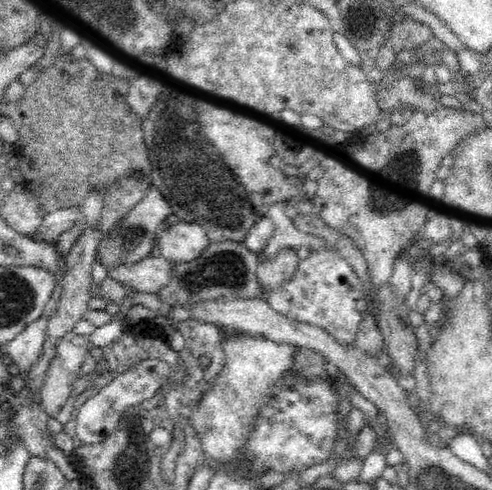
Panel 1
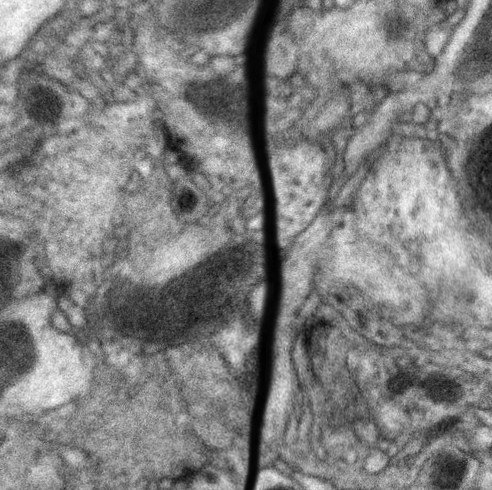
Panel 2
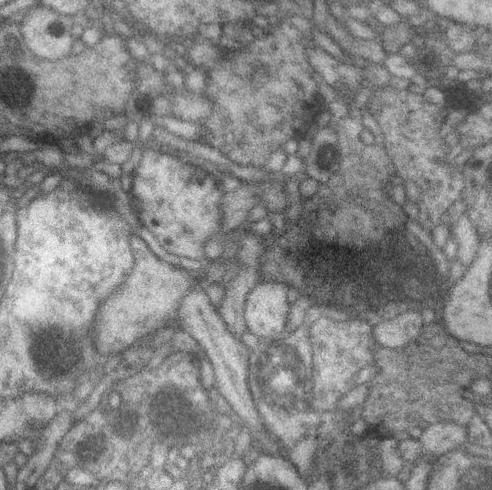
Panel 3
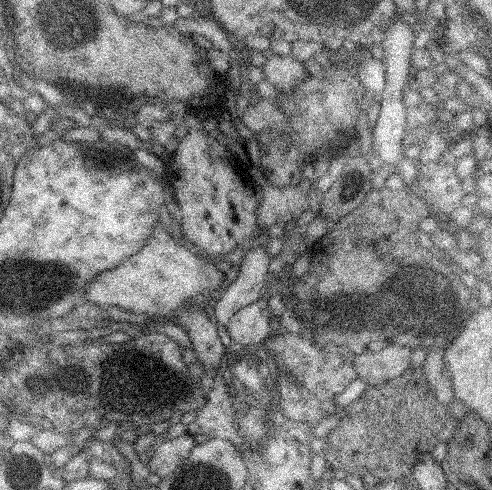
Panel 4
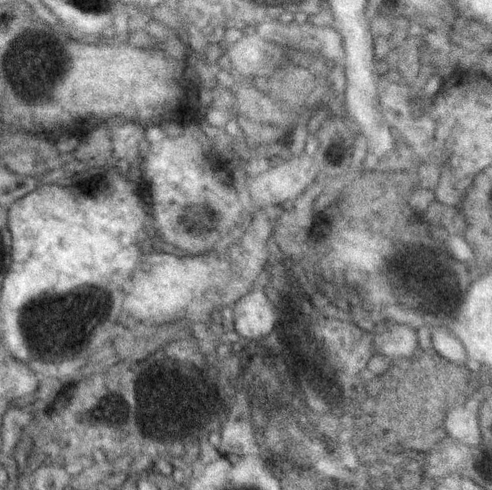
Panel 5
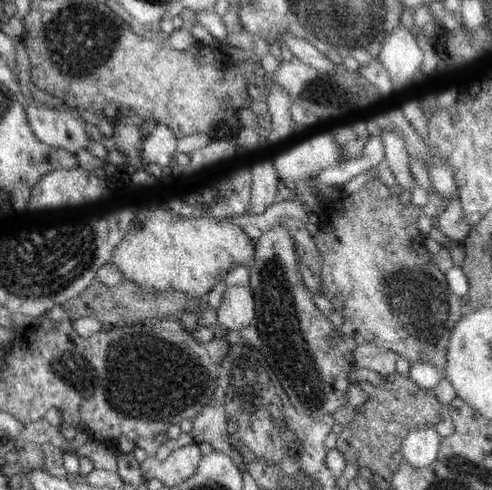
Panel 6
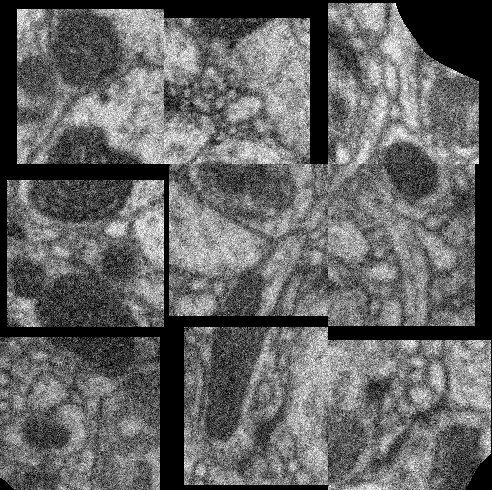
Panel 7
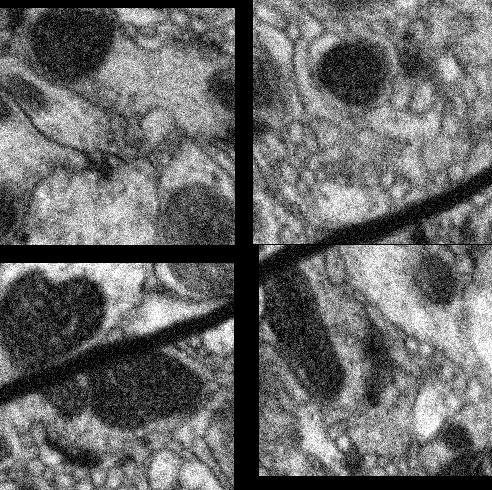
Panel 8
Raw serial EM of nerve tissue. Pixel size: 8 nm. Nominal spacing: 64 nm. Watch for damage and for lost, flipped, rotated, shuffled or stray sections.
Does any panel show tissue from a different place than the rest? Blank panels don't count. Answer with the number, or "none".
none

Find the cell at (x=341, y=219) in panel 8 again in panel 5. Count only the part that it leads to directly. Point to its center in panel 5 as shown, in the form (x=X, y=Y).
(x=281, y=184)

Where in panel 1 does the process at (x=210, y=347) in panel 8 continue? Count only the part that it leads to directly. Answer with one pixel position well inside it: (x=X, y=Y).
(x=183, y=242)

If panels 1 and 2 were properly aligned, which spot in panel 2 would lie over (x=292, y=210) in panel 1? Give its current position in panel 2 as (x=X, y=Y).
(x=250, y=211)

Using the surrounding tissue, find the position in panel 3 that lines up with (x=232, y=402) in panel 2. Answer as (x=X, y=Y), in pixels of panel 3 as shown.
(x=313, y=385)

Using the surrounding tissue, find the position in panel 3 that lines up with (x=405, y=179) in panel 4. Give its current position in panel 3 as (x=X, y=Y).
(x=379, y=137)

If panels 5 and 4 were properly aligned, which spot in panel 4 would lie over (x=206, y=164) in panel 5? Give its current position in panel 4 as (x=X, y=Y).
(x=237, y=164)

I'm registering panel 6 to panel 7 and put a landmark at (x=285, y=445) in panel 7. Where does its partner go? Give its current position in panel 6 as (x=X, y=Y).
(x=386, y=361)

